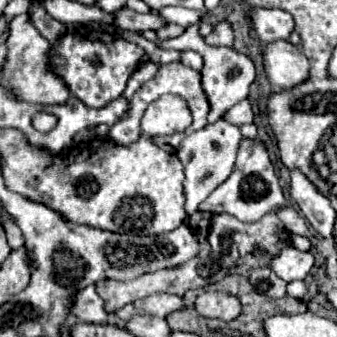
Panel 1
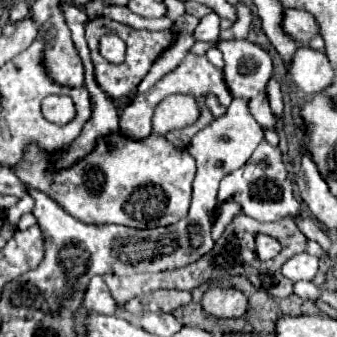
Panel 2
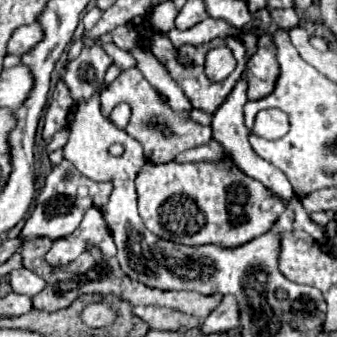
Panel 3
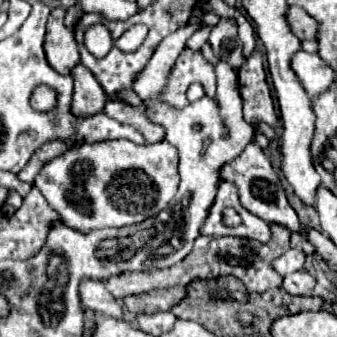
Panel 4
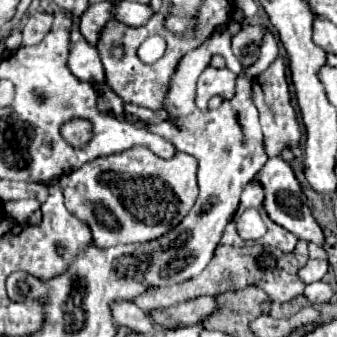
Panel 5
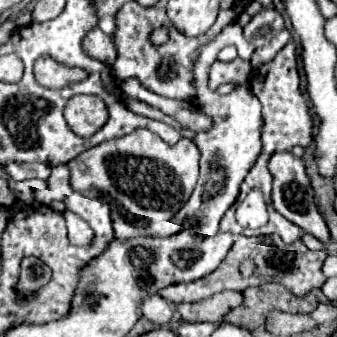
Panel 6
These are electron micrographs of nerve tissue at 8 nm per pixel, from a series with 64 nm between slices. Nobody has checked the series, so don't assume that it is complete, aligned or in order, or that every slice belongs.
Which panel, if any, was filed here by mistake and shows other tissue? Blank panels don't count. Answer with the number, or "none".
none

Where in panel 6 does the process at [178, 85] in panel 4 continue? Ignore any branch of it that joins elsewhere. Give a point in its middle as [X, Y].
[237, 72]

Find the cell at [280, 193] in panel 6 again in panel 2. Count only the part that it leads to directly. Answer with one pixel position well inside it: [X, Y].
[262, 188]

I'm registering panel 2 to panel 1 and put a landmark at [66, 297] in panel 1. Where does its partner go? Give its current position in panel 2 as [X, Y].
[69, 284]

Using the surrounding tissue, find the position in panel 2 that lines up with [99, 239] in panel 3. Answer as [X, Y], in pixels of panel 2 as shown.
[232, 227]

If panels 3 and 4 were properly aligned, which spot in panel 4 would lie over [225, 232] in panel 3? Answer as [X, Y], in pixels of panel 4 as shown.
[87, 208]

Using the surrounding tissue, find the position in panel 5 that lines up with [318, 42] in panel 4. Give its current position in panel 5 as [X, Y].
[336, 51]

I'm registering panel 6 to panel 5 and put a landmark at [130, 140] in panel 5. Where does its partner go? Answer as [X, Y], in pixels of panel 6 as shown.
[134, 123]

